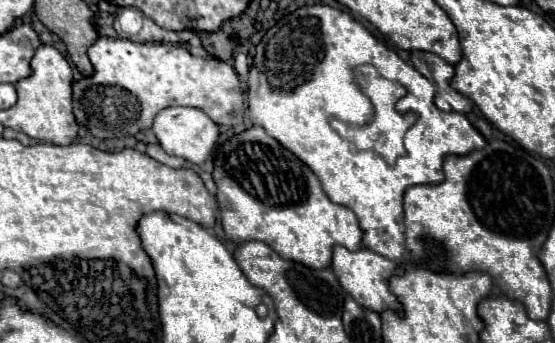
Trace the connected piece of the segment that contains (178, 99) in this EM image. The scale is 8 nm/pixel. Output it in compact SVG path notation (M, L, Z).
M100 36L88 50L90 62L94 66L94 74L88 78L80 78L74 82L74 114L76 120L88 128L96 138L120 138L120 136L134 136L136 132L150 128L154 122L154 116L168 108L168 106L190 106L206 112L216 124L226 126L238 126L242 124L244 114L244 102L242 102L242 90L236 70L222 60L216 60L212 56L198 58L192 56L186 48L178 44L138 44L132 40L120 40L120 38L108 38Z

